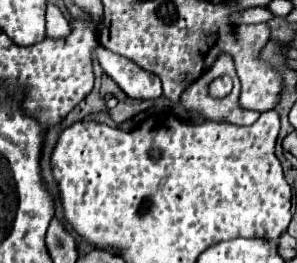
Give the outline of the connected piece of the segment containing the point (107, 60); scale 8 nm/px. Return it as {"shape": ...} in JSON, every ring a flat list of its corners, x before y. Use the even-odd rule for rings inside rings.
{"shape":[[104,47,96,49,96,57,104,73,112,77,130,99,158,99,162,95,160,79,136,67,136,63,130,59,124,59]]}

